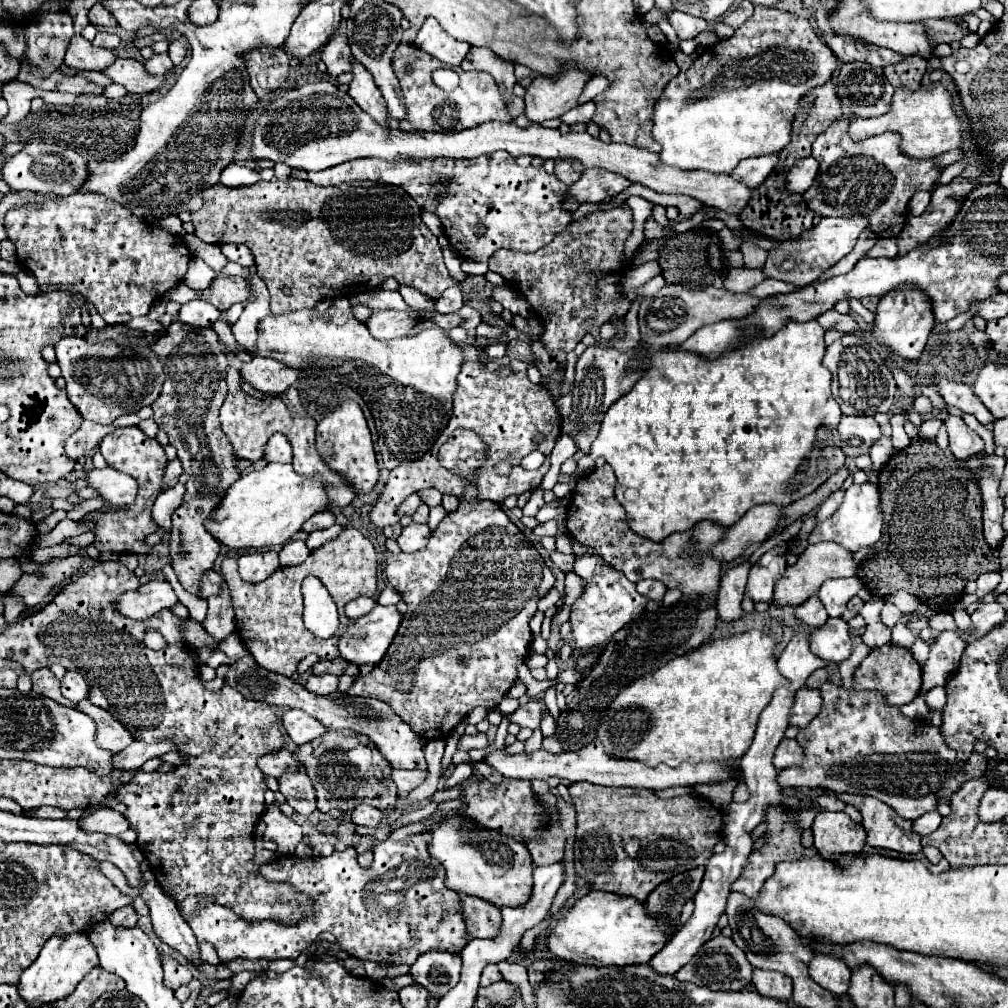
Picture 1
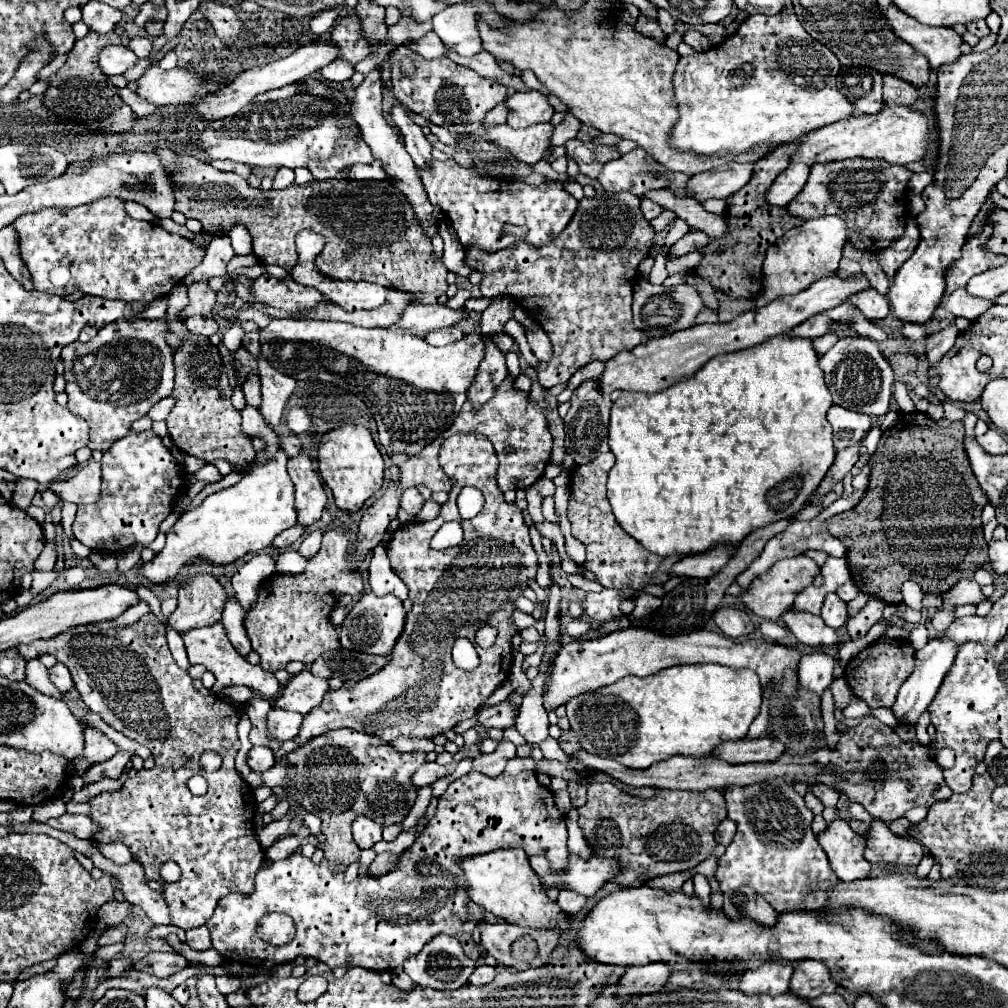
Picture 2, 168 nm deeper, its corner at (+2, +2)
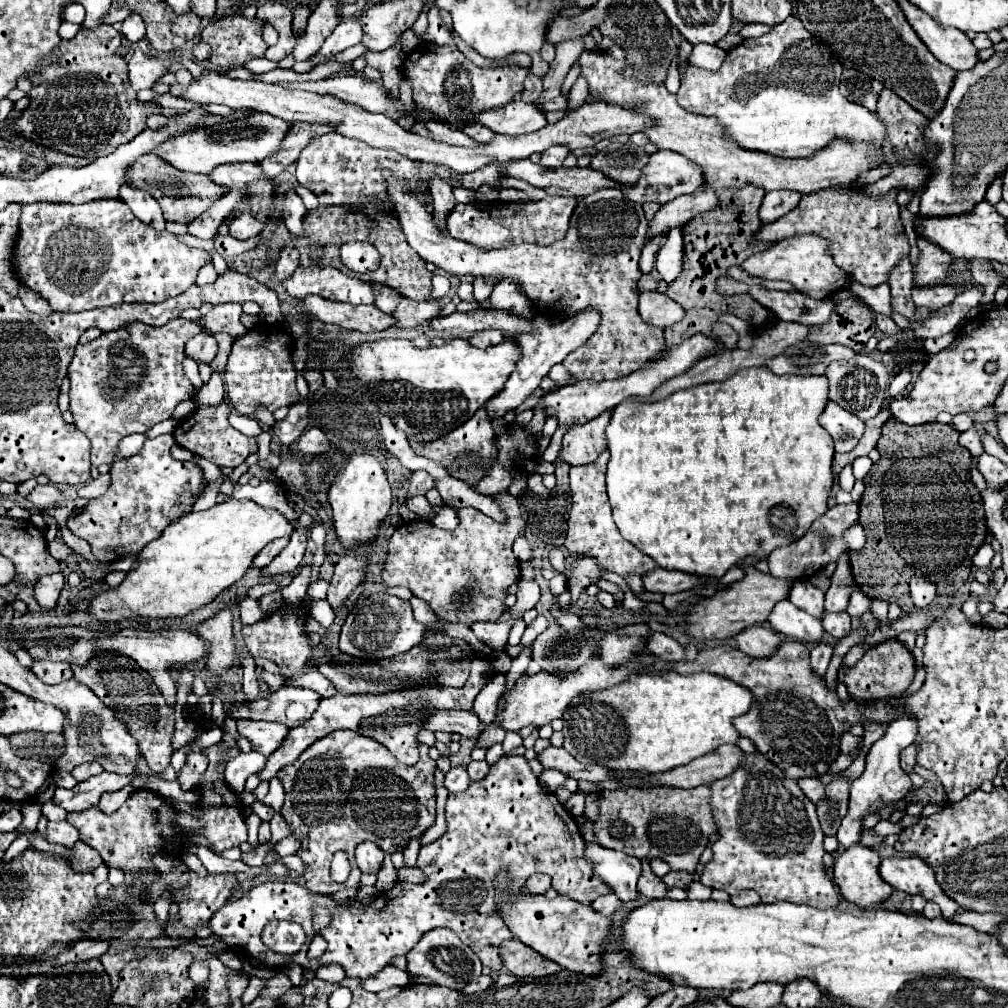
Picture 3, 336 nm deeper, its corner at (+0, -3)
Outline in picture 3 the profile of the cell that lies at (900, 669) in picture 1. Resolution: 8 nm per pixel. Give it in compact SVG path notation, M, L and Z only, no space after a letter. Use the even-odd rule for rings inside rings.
M886 640L882 644L872 646L864 652L864 656L856 662L856 666L842 666L838 670L838 680L848 686L850 698L862 704L872 704L878 700L894 700L904 694L904 690L912 684L916 672L914 656L900 644L898 640Z

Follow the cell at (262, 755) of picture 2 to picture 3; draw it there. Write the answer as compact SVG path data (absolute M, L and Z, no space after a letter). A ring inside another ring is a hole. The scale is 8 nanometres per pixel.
M248 752L248 754L240 754L232 760L228 760L226 764L226 782L230 784L230 788L238 794L244 792L244 782L250 774L258 774L262 768L266 766L266 756L260 752Z

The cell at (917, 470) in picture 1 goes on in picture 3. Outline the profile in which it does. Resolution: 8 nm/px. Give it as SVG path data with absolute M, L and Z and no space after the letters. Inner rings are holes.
M894 418L882 428L876 444L880 460L872 464L864 478L866 490L860 500L860 524L866 530L866 546L850 554L850 568L858 588L870 600L898 604L902 614L910 614L908 582L914 576L936 584L938 596L954 596L972 574L972 558L984 544L988 528L978 488L970 478L970 452L958 442L960 432L952 426L928 422L922 426L906 426Z

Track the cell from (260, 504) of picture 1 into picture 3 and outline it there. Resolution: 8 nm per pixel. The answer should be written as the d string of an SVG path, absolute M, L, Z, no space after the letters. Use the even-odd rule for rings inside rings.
M232 498L204 512L188 512L138 554L136 564L118 588L94 598L90 612L96 622L118 622L130 616L184 616L240 580L268 542L290 536L292 530L294 526L282 512L252 500Z

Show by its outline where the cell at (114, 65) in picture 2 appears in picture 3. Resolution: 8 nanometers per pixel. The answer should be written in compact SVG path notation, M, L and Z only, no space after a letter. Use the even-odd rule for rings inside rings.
M136 48L136 52L132 54L132 58L128 60L128 78L130 84L134 86L134 90L144 90L150 88L160 76L166 74L166 68L172 64L172 60L166 58L148 58L142 54L140 48Z

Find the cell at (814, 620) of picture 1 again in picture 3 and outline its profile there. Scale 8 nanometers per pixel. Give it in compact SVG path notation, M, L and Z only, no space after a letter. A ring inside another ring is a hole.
M798 580L790 592L790 602L800 610L812 614L814 618L822 618L824 614L824 592L812 586L808 580Z

